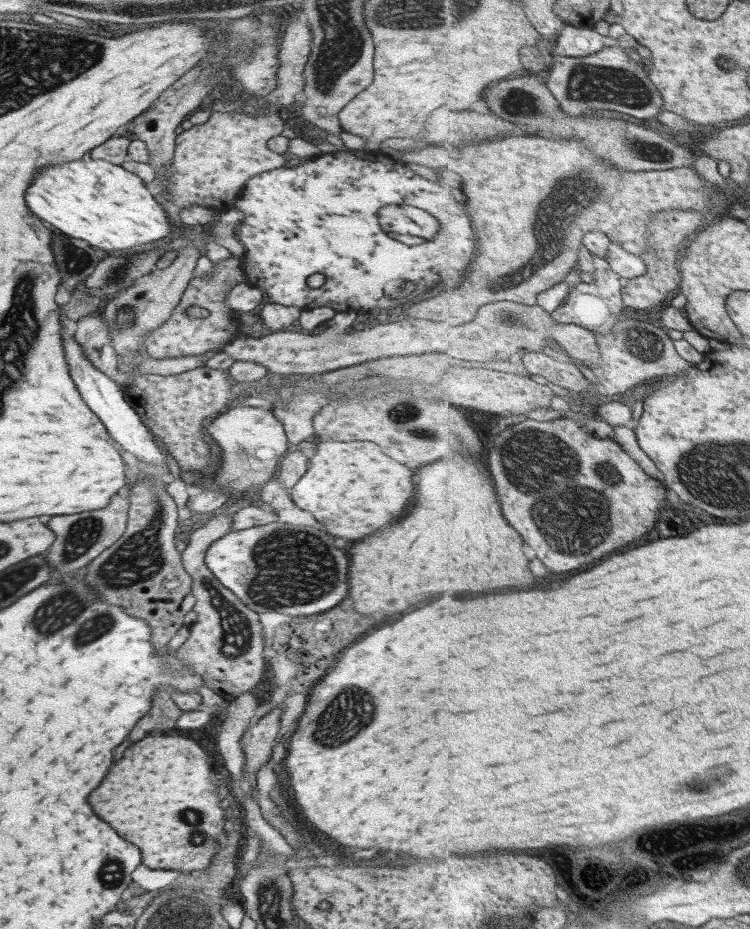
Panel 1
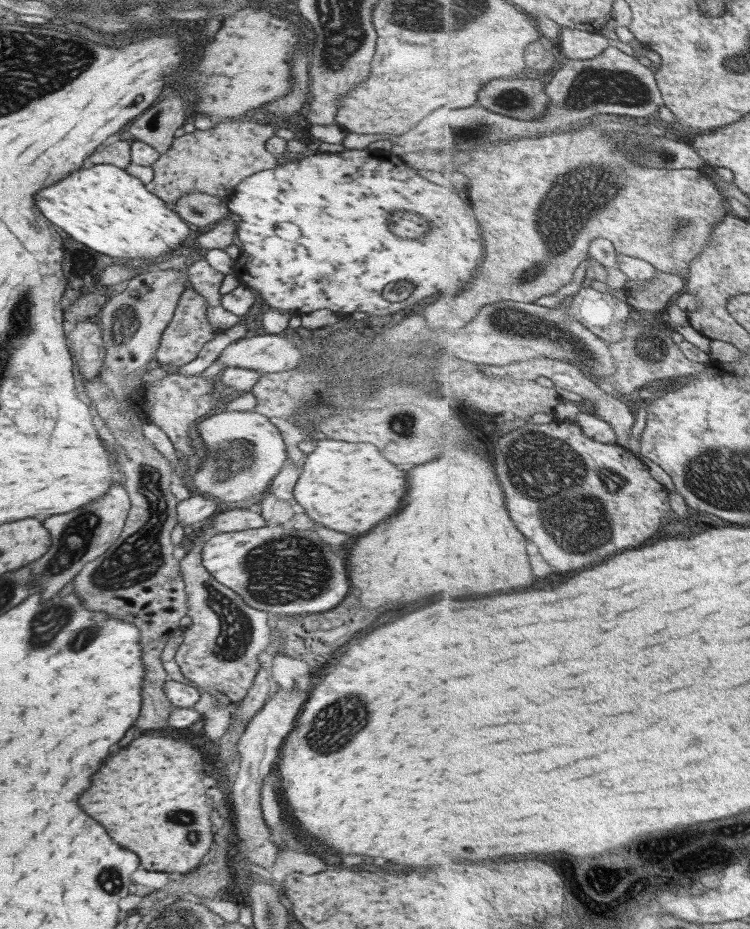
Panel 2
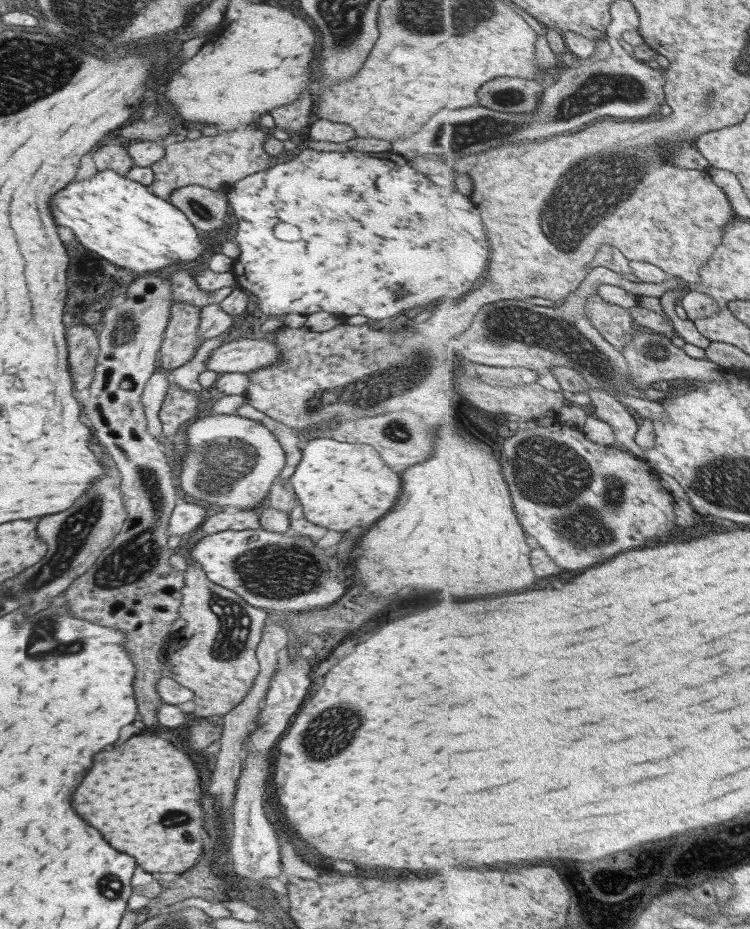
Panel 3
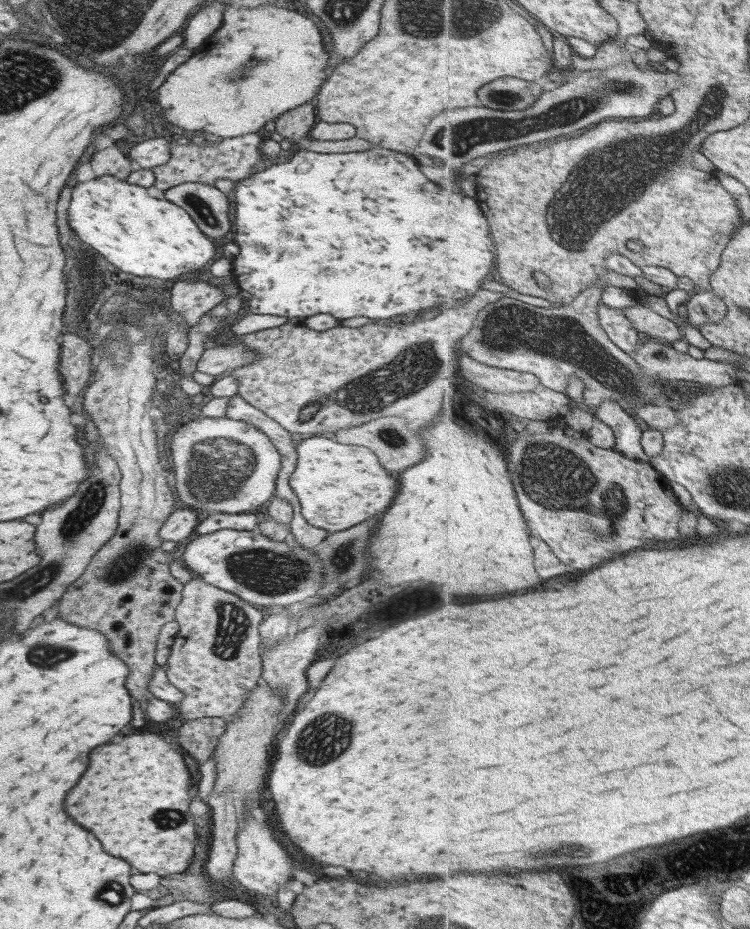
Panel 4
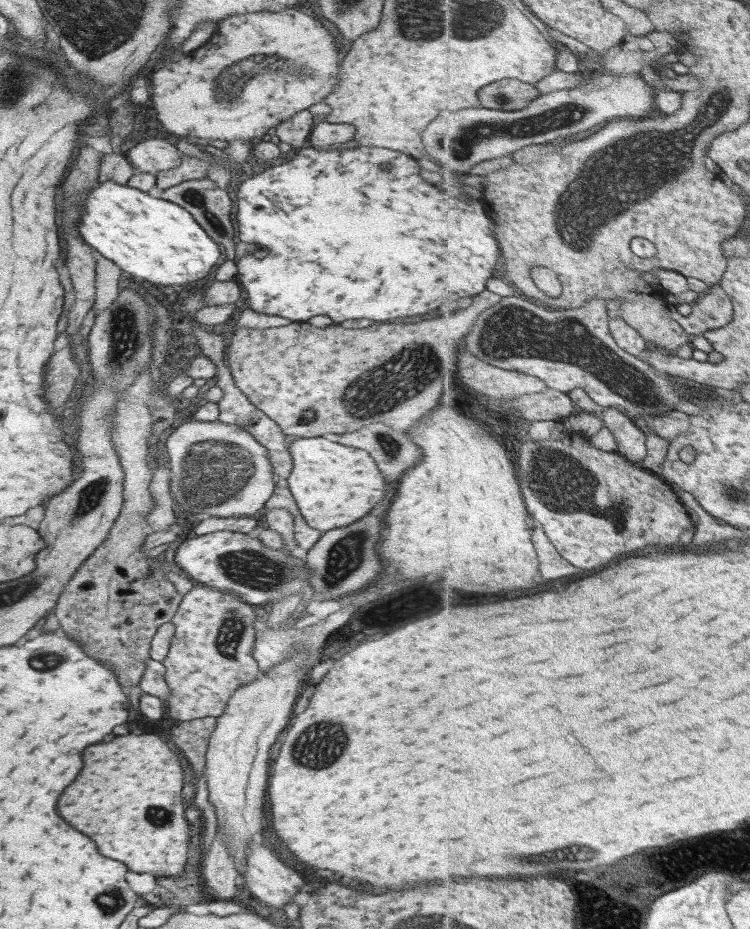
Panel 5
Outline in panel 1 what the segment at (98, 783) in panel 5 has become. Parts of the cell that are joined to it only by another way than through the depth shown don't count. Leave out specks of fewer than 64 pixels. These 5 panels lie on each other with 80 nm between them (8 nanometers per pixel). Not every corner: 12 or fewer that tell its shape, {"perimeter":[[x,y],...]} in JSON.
{"perimeter":[[193,740],[131,744],[87,796],[151,870],[217,849],[211,756]]}

